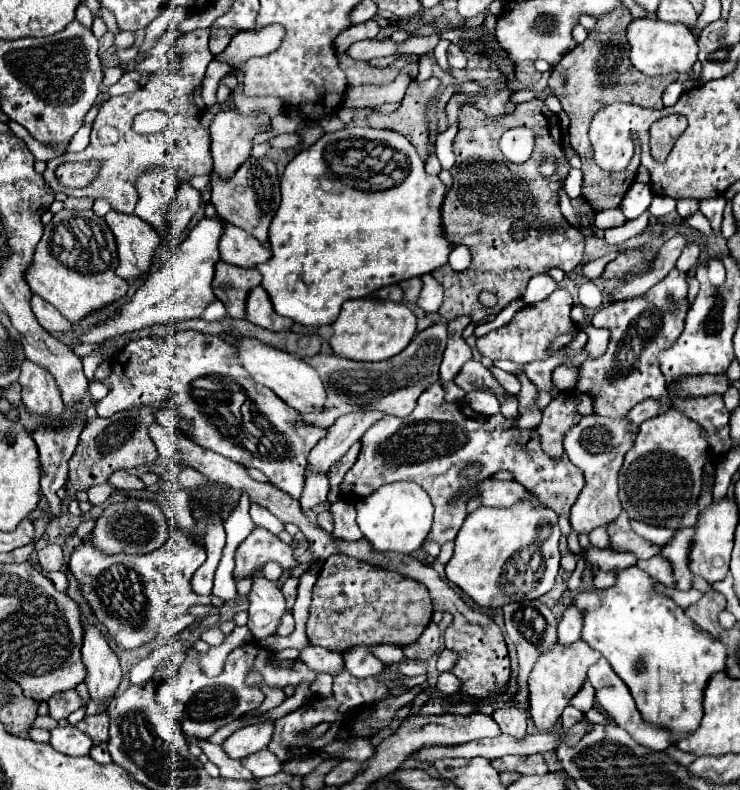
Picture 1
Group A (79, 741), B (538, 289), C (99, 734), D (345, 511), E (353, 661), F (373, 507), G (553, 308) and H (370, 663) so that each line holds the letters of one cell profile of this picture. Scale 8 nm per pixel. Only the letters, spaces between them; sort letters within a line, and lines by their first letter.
A
B
C
D
E H
F
G

